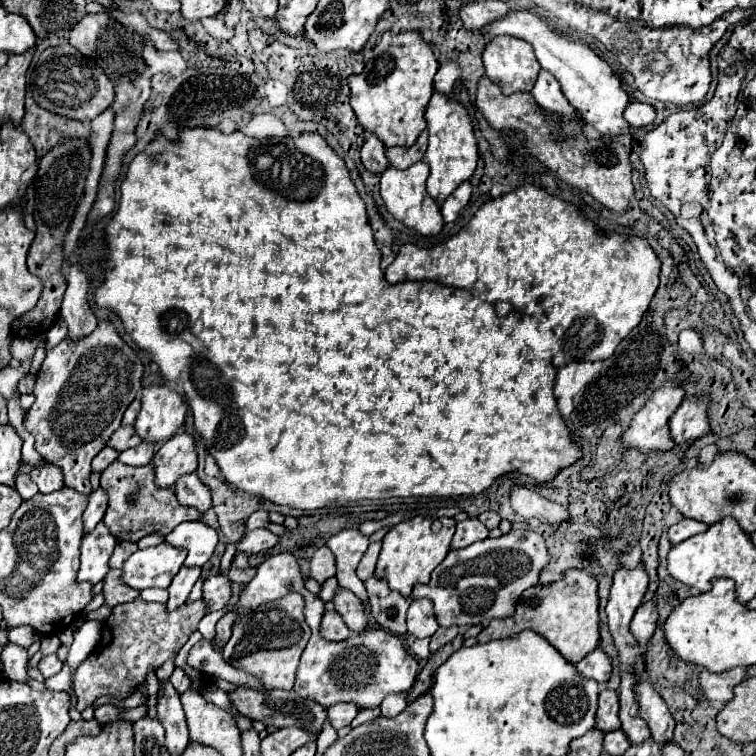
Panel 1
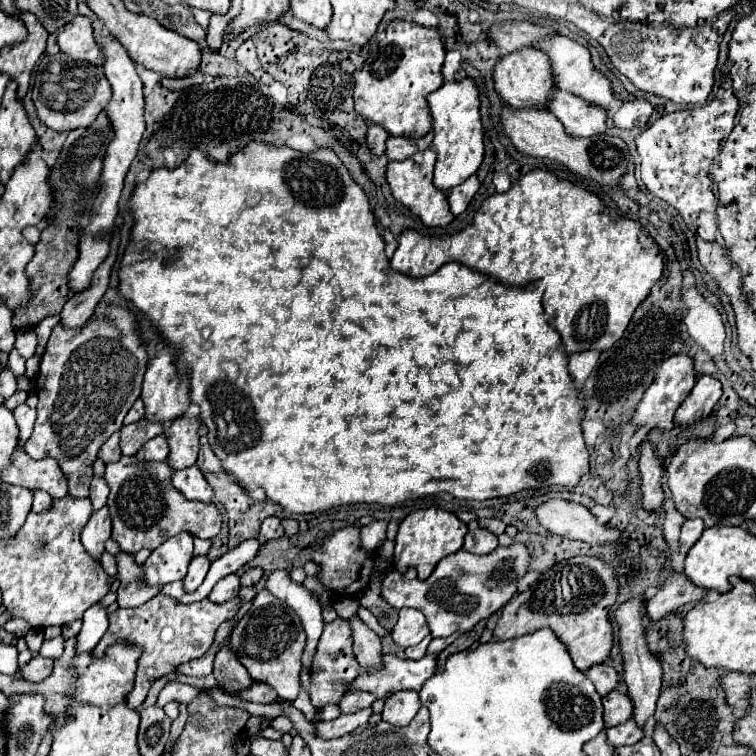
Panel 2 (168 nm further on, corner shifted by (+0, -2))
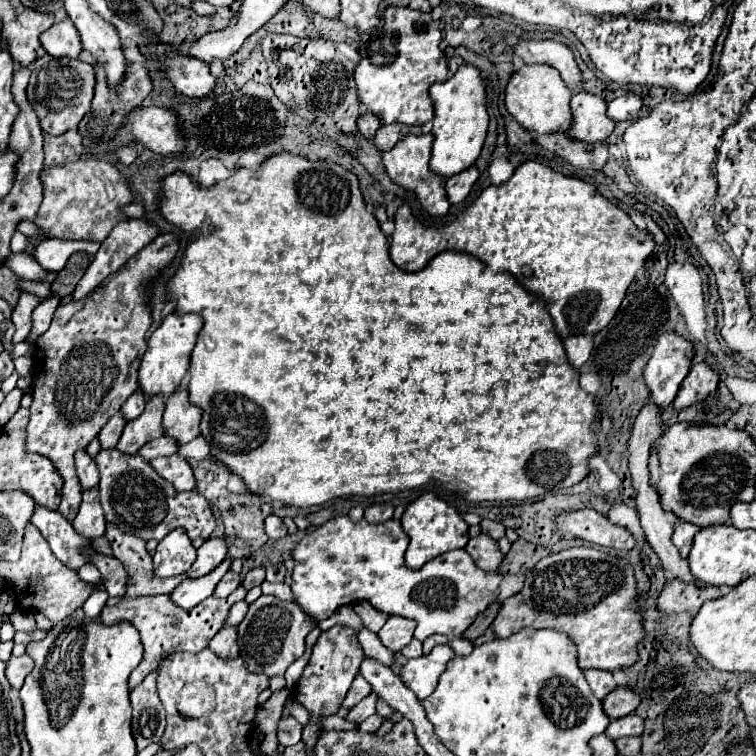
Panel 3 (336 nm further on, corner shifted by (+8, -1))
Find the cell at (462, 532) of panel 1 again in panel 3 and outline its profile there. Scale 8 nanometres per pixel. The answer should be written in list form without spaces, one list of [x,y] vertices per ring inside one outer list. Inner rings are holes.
[[[478,534],[478,536],[470,538],[466,544],[466,552],[472,556],[476,566],[480,566],[486,572],[498,570],[502,558],[504,558],[496,540],[488,538],[488,534]]]

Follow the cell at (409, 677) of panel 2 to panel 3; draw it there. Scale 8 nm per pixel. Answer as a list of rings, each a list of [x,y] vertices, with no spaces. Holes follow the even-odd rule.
[[[448,644],[434,646],[430,654],[408,660],[400,670],[400,678],[422,700],[436,688],[438,678],[446,670],[446,662],[452,656],[454,652]]]

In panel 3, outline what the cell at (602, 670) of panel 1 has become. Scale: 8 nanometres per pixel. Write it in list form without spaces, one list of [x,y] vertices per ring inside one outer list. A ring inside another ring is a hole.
[[[584,670],[584,676],[598,700],[602,700],[606,694],[610,694],[616,688],[616,682],[608,670]]]

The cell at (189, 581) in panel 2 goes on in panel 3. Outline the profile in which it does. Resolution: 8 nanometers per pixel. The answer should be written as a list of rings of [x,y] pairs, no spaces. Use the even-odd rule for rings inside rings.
[[[210,538],[196,552],[198,552],[196,562],[186,572],[188,578],[200,578],[206,576],[210,570],[214,570],[226,558],[226,542],[220,538]]]

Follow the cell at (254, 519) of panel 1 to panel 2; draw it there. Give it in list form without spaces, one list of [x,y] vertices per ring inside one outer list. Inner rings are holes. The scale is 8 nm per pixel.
[[[268,517],[262,523],[262,539],[278,539],[282,535],[284,535],[284,529],[278,517]]]

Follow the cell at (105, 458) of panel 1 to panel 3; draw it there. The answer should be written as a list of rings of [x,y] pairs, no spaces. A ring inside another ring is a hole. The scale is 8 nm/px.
[[[120,412],[114,414],[114,416],[106,422],[106,426],[100,430],[100,434],[98,434],[100,446],[102,446],[102,448],[114,448],[114,446],[118,444],[118,440],[120,440],[120,434],[122,434],[124,426],[126,426],[126,420],[122,418],[122,414],[120,414]]]

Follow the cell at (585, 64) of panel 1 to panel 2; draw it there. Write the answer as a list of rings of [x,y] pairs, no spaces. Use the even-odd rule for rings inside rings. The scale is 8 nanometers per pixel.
[[[554,35],[550,39],[544,39],[540,45],[540,49],[546,51],[546,55],[550,55],[550,61],[552,61],[552,69],[554,69],[554,75],[558,79],[558,87],[560,89],[566,89],[574,95],[580,95],[582,99],[590,101],[590,103],[596,103],[596,105],[602,105],[602,107],[608,107],[608,103],[616,101],[612,97],[612,87],[610,87],[610,81],[592,65],[590,61],[590,53],[586,47],[578,45],[576,41],[564,37],[564,35]]]

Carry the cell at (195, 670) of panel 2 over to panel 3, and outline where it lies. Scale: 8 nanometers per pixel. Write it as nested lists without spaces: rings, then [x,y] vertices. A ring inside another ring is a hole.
[[[158,672],[148,674],[142,684],[130,694],[134,708],[132,734],[138,750],[144,750],[152,742],[160,742],[164,734],[164,708],[156,692],[156,676]]]

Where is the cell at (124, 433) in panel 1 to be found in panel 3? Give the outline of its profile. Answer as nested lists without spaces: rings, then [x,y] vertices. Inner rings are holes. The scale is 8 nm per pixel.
[[[162,396],[150,398],[146,402],[146,410],[136,418],[130,420],[116,444],[116,450],[124,454],[136,454],[140,446],[146,442],[162,436],[162,414],[164,414],[164,400]]]

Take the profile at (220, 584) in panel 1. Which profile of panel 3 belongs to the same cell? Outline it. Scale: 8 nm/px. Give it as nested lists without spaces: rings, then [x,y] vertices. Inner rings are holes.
[[[232,570],[218,582],[216,590],[214,590],[214,596],[216,598],[226,598],[230,592],[234,592],[236,588],[240,586],[240,574],[234,574]]]

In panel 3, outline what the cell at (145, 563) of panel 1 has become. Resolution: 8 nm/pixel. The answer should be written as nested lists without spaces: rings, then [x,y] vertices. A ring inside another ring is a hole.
[[[178,528],[166,534],[164,540],[160,540],[152,560],[154,560],[154,574],[158,578],[178,576],[184,574],[196,560],[196,548],[192,546],[192,540],[188,538],[186,530]]]

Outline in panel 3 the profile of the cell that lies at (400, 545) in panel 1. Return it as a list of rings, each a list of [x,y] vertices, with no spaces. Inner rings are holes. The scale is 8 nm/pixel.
[[[422,494],[418,500],[414,500],[402,514],[400,518],[402,530],[410,538],[410,546],[406,550],[406,566],[410,570],[420,570],[428,560],[456,550],[464,548],[468,542],[468,524],[462,520],[462,516],[456,512],[456,508],[448,506],[444,500],[436,498],[434,494]]]

